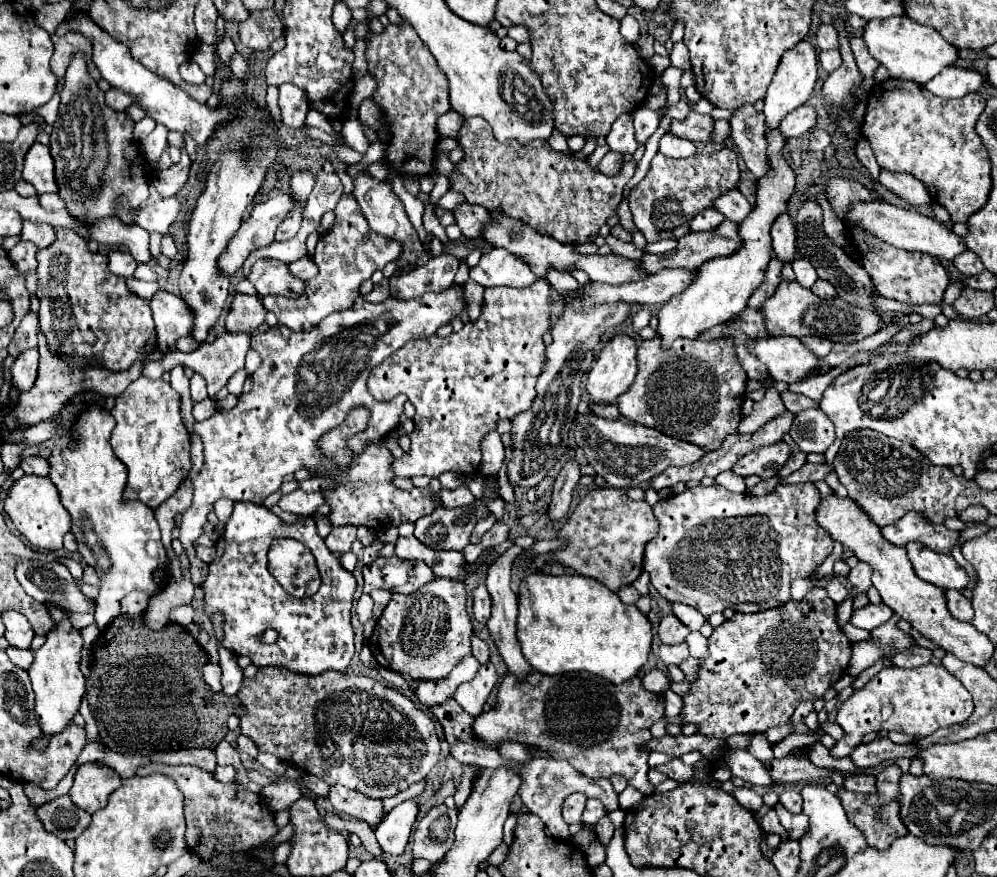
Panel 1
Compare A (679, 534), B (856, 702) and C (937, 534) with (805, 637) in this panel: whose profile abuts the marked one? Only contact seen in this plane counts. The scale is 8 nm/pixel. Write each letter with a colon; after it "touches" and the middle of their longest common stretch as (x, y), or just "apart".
A: touches (762, 610)
B: apart
C: apart

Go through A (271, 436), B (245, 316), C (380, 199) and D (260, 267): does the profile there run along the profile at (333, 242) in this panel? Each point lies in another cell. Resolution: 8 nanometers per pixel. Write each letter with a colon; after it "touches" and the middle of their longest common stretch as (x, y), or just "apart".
A: touches (317, 323)
B: touches (264, 305)
C: touches (376, 231)
D: touches (288, 296)

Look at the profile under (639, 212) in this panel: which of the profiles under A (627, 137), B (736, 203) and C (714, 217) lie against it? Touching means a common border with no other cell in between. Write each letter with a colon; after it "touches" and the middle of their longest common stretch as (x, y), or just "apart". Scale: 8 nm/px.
A: apart
B: touches (722, 195)
C: touches (696, 215)

